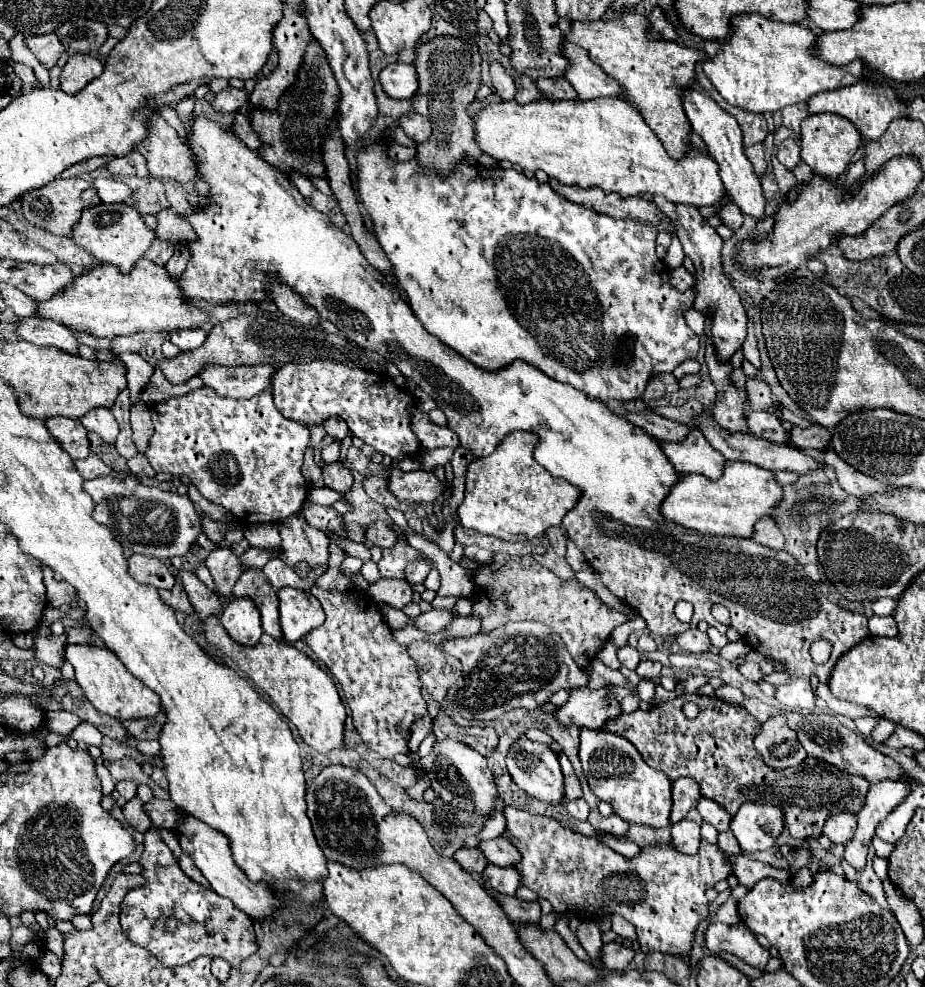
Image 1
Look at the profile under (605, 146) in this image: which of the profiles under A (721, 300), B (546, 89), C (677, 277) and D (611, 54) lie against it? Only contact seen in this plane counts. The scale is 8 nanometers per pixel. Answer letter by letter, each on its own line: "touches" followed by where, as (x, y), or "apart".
A: touches (676, 203)
B: touches (558, 101)
C: apart
D: touches (653, 131)

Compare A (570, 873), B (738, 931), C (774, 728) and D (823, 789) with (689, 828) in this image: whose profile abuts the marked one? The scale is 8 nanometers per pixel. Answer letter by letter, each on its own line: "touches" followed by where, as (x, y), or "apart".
A: touches (682, 851)
B: apart
C: apart
D: apart

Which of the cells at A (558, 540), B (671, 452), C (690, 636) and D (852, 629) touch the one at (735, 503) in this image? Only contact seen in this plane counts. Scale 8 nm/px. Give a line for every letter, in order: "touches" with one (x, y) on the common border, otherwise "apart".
A: apart
B: touches (706, 476)
C: apart
D: touches (687, 527)

